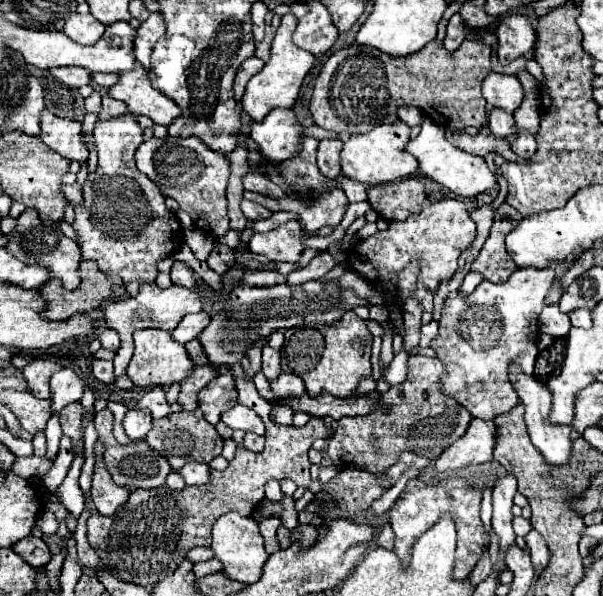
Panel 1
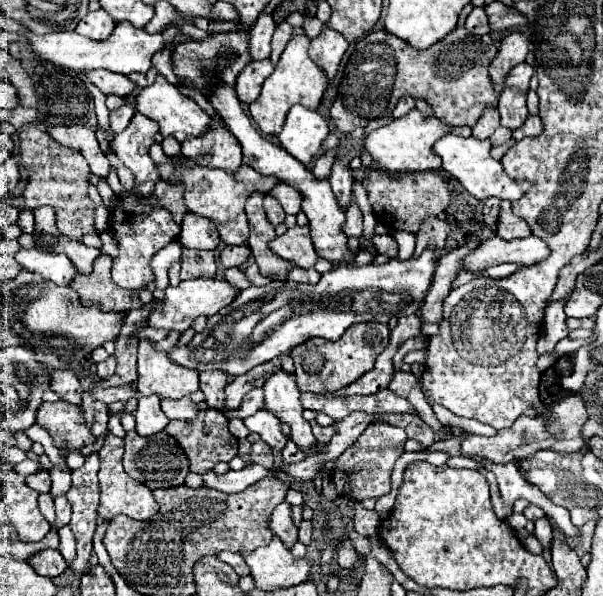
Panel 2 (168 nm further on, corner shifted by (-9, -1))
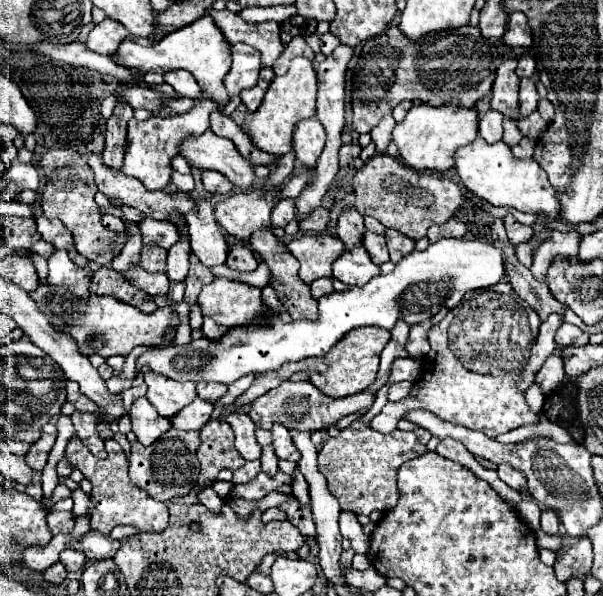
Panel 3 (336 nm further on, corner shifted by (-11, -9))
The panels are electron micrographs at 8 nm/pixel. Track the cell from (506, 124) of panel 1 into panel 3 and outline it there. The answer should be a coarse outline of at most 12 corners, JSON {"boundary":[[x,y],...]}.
{"boundary":[[538,74],[520,82],[520,112],[516,120],[536,110]]}

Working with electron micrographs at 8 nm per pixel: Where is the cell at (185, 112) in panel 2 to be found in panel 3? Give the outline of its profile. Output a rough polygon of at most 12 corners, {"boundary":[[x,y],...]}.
{"boundary":[[212,130],[184,140],[190,166],[224,174],[238,190],[252,188],[252,164],[234,142]]}

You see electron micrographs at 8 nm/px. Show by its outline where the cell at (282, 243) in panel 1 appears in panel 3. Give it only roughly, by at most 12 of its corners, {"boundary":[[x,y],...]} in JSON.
{"boundary":[[306,234],[288,250],[300,278],[332,276],[344,244],[332,234]]}

